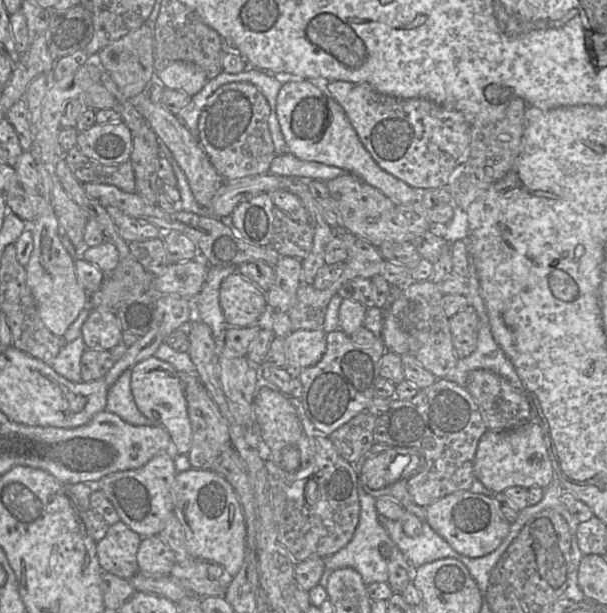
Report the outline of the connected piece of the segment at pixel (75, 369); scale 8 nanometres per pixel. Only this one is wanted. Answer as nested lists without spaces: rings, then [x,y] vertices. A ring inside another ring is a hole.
[[[79,336],[66,342],[58,355],[49,363],[51,367],[65,378],[79,382],[81,379],[81,357],[89,349]]]

